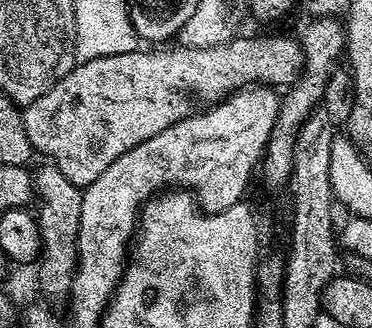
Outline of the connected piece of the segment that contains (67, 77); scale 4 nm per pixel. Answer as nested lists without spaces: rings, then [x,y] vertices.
[[[239,37],[209,49],[159,47],[156,53],[122,53],[112,57],[98,57],[92,61],[78,62],[53,87],[37,99],[30,101],[22,110],[25,135],[32,150],[39,153],[50,164],[56,165],[74,185],[86,187],[109,167],[125,151],[133,151],[137,143],[145,143],[157,131],[165,131],[181,116],[179,93],[187,89],[190,77],[211,76],[211,93],[215,99],[222,99],[249,85],[266,83],[272,87],[290,87],[303,68],[303,53],[300,42],[291,37]]]

